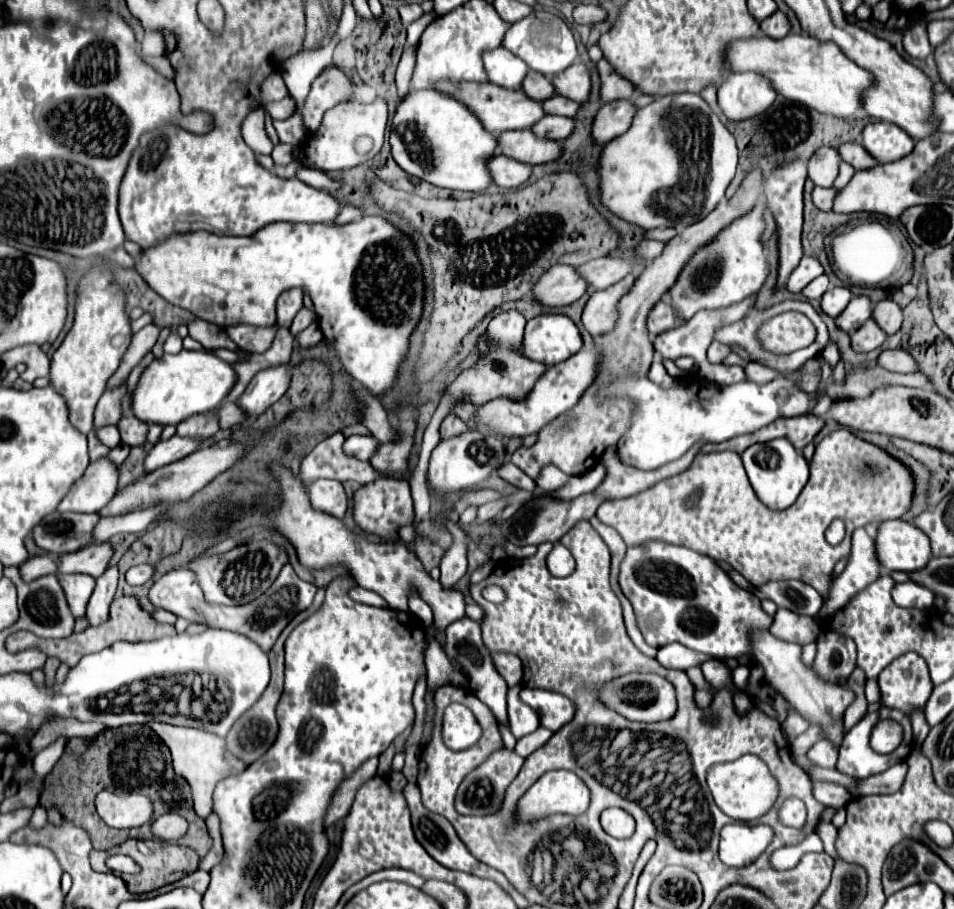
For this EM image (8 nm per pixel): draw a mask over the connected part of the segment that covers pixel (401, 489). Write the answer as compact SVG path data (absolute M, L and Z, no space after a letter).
M381 478L373 484L363 486L353 496L353 514L355 514L355 522L363 530L393 540L397 536L397 530L405 524L411 524L413 520L413 500L411 500L409 482L395 478Z

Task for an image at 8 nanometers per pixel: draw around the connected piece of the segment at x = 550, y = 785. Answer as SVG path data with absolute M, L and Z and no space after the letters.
M557 770L541 776L519 802L519 816L523 820L535 820L557 812L581 816L589 808L591 794L585 782L573 772Z

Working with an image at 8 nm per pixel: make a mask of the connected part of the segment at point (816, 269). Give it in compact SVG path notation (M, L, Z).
M803 256L799 266L791 272L789 282L787 282L787 290L791 292L801 292L811 280L815 280L817 276L823 274L823 266L815 256Z

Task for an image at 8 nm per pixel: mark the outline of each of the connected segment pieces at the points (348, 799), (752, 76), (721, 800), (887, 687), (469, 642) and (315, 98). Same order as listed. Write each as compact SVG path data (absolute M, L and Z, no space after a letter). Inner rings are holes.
M372 757L350 776L343 778L343 782L337 786L337 790L335 790L335 794L333 794L333 798L331 798L327 808L323 821L325 827L329 827L347 815L359 787L370 778L376 776L378 761L378 757Z
M737 72L731 74L719 88L717 98L723 114L729 120L745 120L765 112L777 92L769 84L769 78L759 72Z
M751 754L741 756L735 762L727 762L727 764L715 764L709 768L707 772L707 784L709 790L715 798L715 804L731 818L735 820L755 820L761 818L777 800L777 782L775 778L769 774L767 766Z
M913 652L893 660L879 676L879 690L883 706L901 710L907 716L913 710L923 710L933 692L925 660Z
M464 616L461 620L455 620L453 624L447 626L447 654L451 658L457 658L465 668L469 668L469 684L471 690L477 694L477 698L481 702L485 702L495 718L500 724L508 725L507 716L507 692L508 685L502 676L497 674L497 670L493 668L491 662L491 654L489 650L483 646L481 640L481 632L479 632L479 624L471 618Z
M335 66L323 70L311 84L311 90L303 104L303 126L313 136L321 126L323 114L335 104L349 102L353 98L353 82Z

